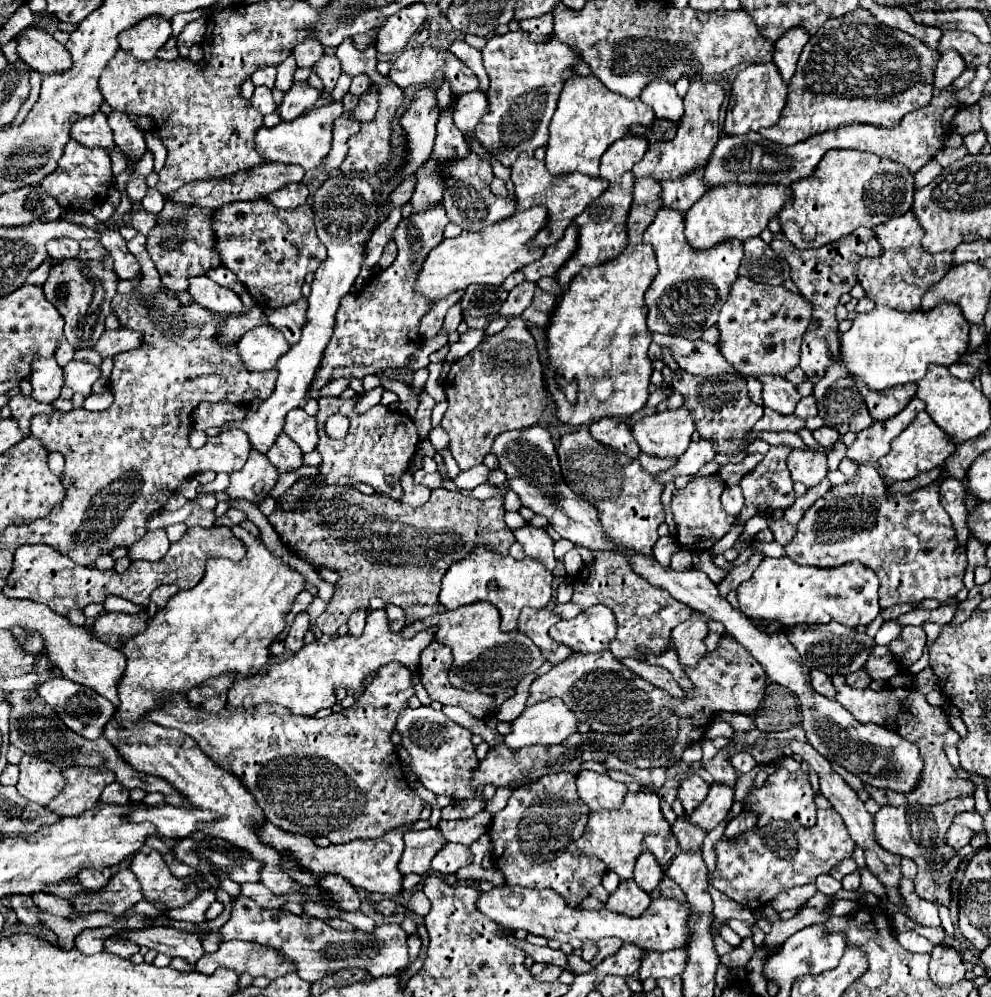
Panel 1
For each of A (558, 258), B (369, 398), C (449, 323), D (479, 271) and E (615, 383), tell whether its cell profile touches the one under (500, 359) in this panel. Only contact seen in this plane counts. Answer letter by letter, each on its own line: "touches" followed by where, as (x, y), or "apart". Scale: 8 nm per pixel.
A: apart
B: apart
C: apart
D: apart
E: touches (544, 381)

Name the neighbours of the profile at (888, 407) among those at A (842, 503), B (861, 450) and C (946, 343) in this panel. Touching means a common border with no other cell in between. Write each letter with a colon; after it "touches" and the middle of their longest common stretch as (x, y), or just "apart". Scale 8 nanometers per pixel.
A: apart
B: touches (896, 414)
C: touches (885, 388)

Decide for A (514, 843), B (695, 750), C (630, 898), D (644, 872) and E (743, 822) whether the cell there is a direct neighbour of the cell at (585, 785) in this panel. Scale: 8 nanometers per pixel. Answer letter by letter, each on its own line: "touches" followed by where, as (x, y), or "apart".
A: touches (577, 794)
B: apart
C: apart
D: apart
E: apart

